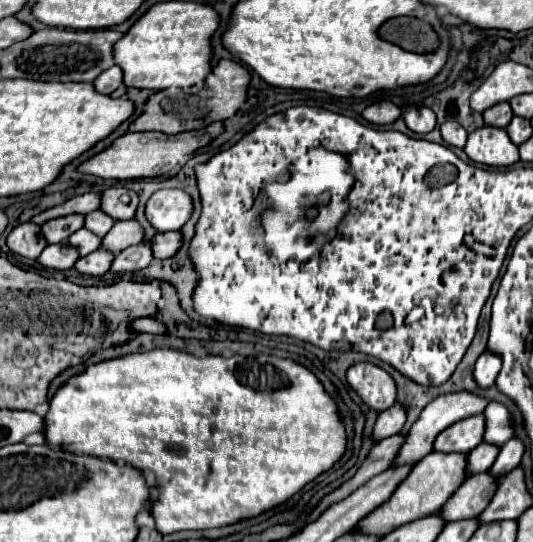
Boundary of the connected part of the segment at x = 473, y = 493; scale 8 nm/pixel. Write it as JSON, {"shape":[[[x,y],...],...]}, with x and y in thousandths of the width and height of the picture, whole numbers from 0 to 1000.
{"shape":[[[919,869],[882,876],[871,895],[826,939],[829,954],[837,961],[897,954],[901,943],[908,943],[908,935],[919,928],[923,913],[931,910],[931,899],[934,880],[927,880]]]}

